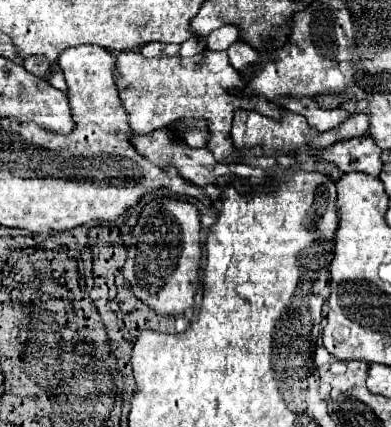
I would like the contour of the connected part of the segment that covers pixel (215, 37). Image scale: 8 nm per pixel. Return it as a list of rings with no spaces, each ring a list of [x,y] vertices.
[[[227,24],[227,26],[219,28],[219,30],[213,30],[213,32],[207,36],[207,48],[209,48],[209,50],[215,50],[215,52],[227,50],[227,48],[229,48],[233,42],[237,42],[237,40],[239,40],[239,28]]]

